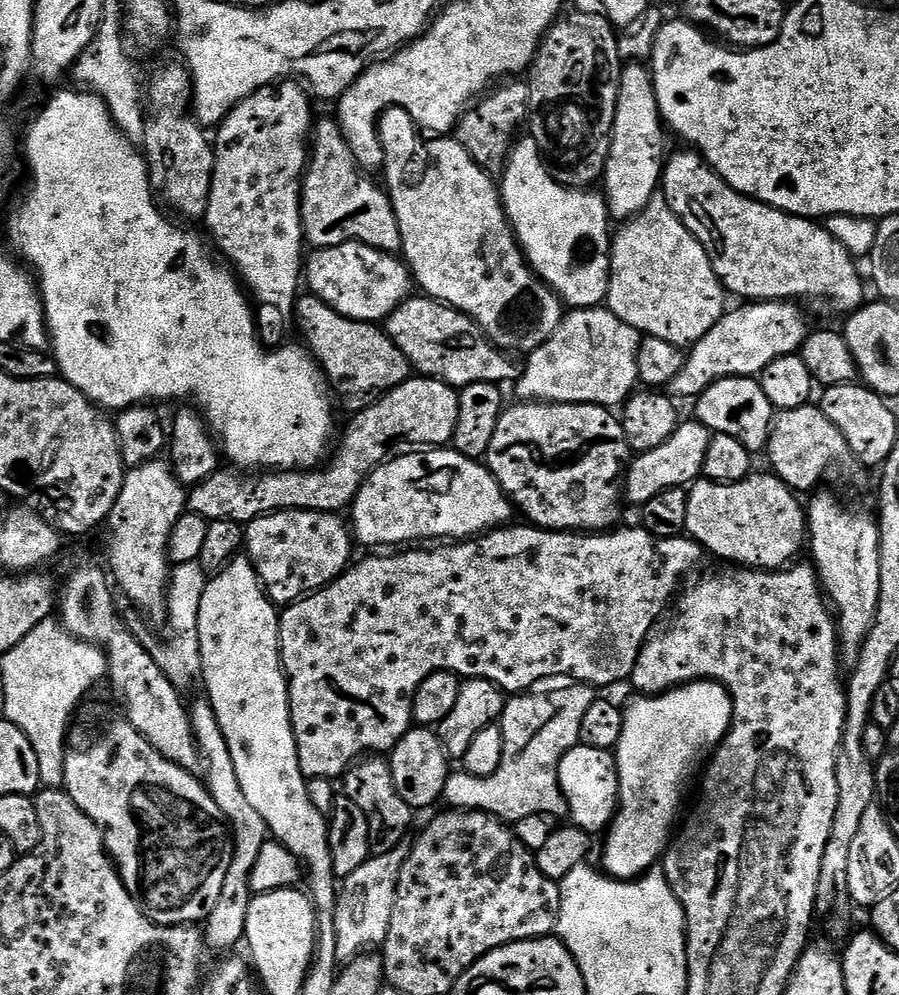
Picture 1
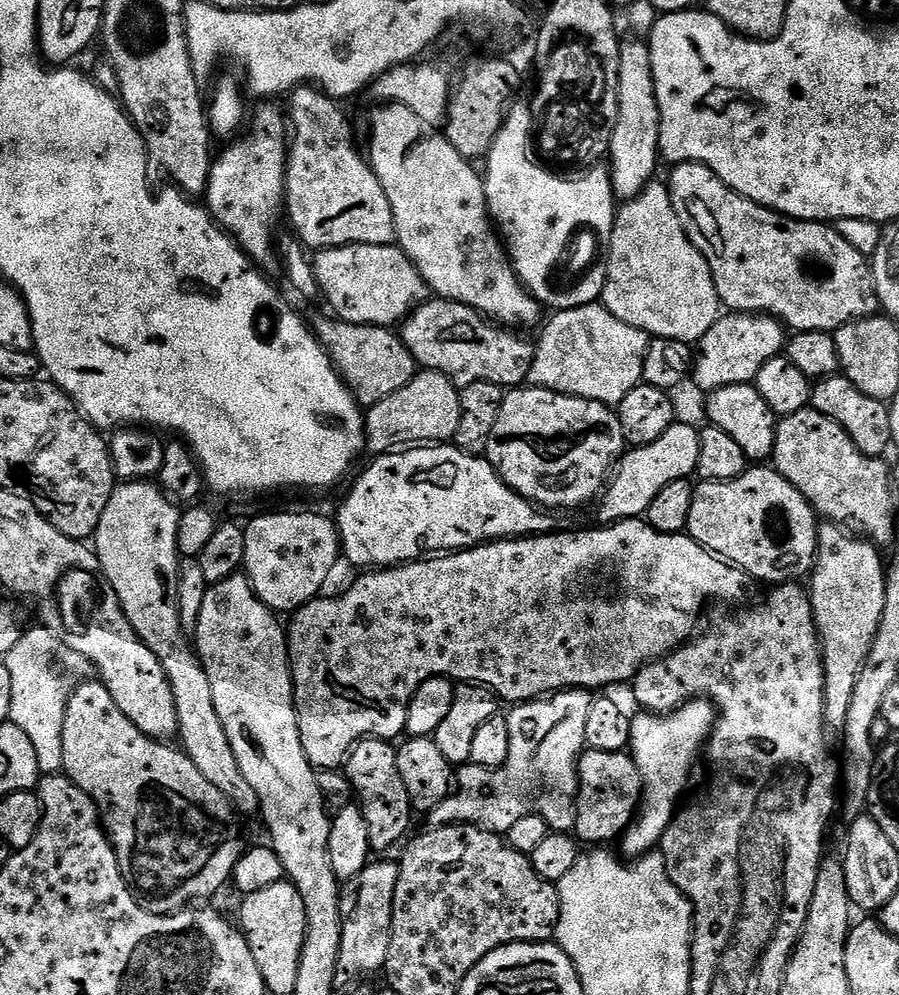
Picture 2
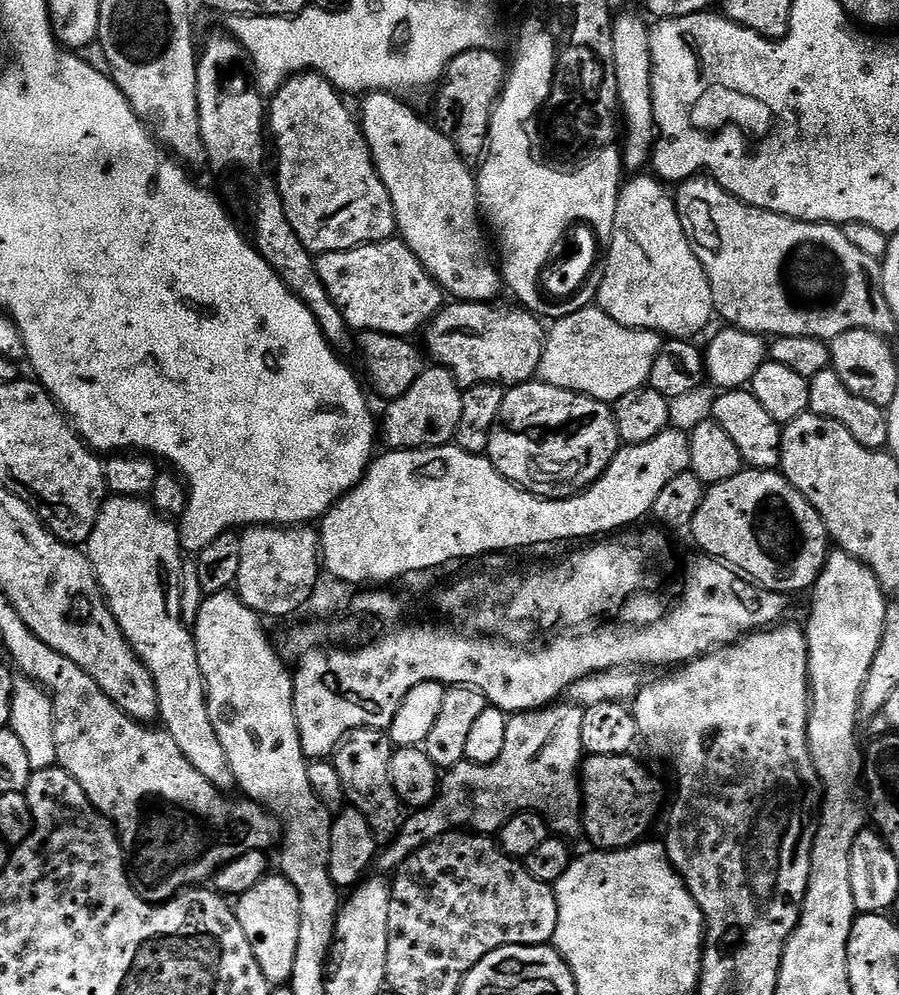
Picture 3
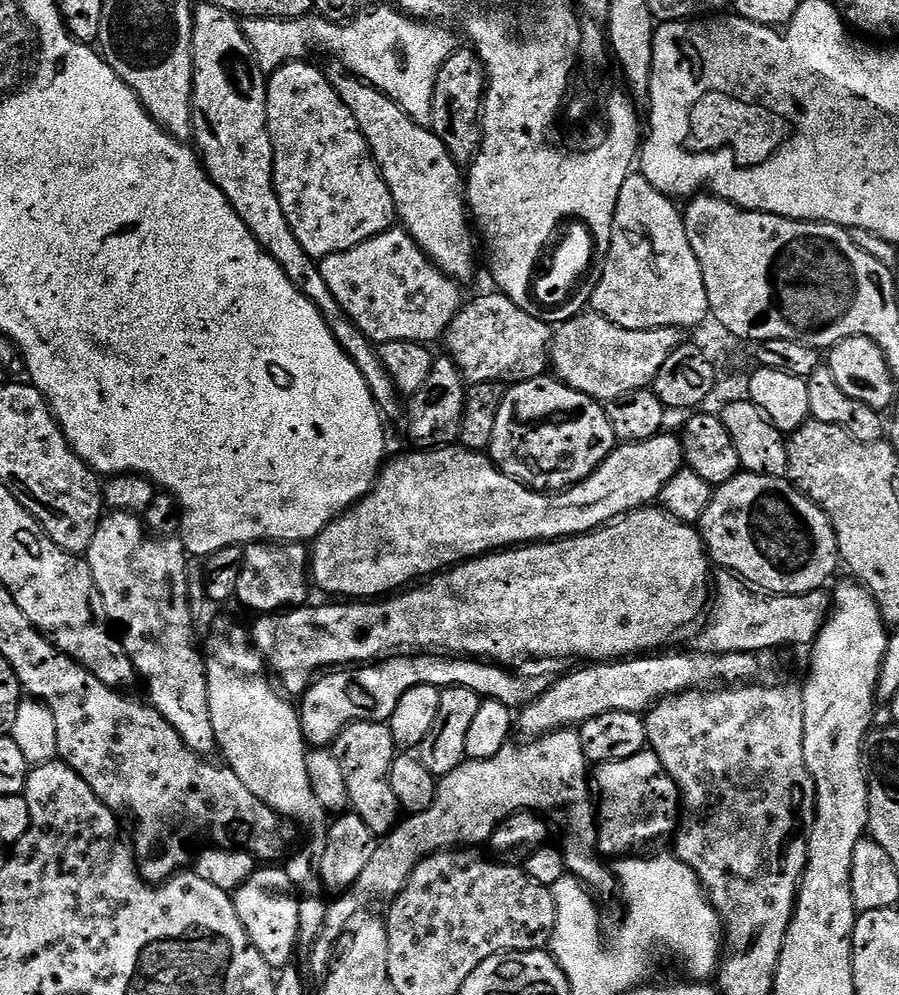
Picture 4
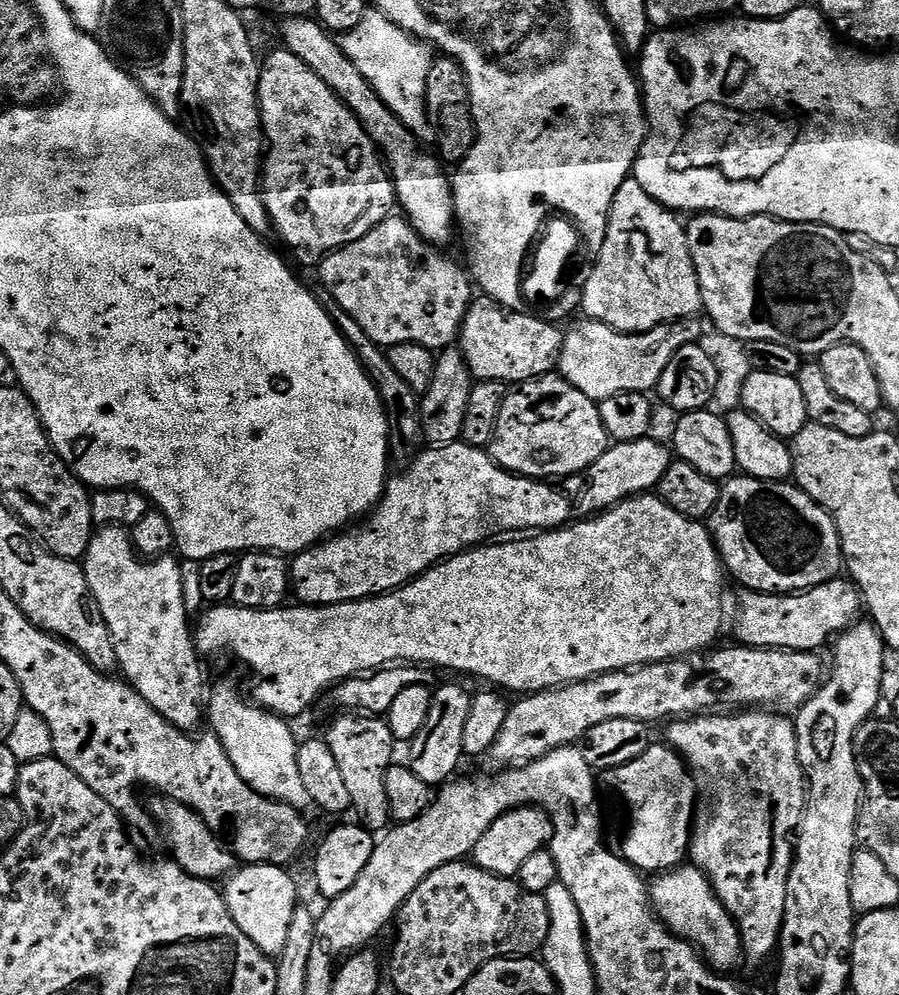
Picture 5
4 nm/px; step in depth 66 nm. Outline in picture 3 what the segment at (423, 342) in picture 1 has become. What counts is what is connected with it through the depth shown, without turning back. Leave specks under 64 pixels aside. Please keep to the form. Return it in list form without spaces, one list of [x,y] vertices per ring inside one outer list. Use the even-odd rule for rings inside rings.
[[[448,302],[427,325],[427,355],[431,359],[433,356],[439,367],[449,368],[461,389],[482,382],[505,386],[527,384],[539,373],[544,353],[545,325],[541,317],[508,304],[496,309],[488,302]]]

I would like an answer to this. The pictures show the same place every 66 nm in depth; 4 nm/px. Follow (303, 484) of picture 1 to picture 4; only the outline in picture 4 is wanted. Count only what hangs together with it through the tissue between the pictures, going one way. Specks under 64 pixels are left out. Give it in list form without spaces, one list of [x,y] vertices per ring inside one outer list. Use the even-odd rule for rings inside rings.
[[[451,358],[443,359],[433,359],[430,378],[426,378],[426,386],[422,386],[422,390],[418,390],[406,404],[408,436],[416,443],[413,445],[420,450],[452,446],[460,438],[466,381],[460,367]]]

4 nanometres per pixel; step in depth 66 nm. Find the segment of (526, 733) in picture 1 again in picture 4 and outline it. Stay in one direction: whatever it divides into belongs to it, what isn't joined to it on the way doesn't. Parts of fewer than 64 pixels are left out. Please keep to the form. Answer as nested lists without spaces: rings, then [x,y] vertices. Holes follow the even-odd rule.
[[[562,728],[559,732],[541,736],[538,740],[520,743],[524,744],[510,742],[505,748],[498,750],[494,758],[465,759],[464,763],[450,770],[450,774],[439,777],[434,802],[426,810],[405,815],[377,843],[370,863],[366,865],[366,870],[362,870],[355,884],[343,894],[337,895],[333,899],[336,901],[328,904],[326,922],[307,953],[308,964],[317,978],[327,973],[334,949],[367,904],[372,904],[375,900],[393,900],[406,886],[412,871],[427,856],[452,850],[457,846],[480,846],[476,844],[483,840],[484,843],[491,841],[496,827],[515,812],[543,814],[550,821],[551,827],[560,831],[558,844],[564,854],[565,869],[589,893],[600,897],[617,891],[613,869],[604,868],[605,861],[598,855],[598,808],[590,787],[590,765],[582,754],[579,731]]]

